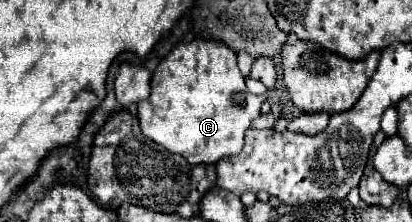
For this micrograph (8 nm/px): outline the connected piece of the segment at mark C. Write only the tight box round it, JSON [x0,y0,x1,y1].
[137,38,265,164]

